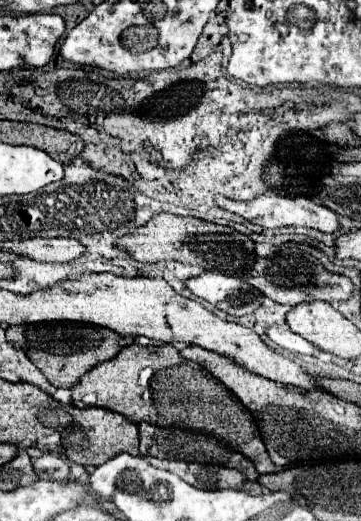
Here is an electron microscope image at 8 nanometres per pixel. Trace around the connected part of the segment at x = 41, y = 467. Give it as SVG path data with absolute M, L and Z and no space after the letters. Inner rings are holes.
M44 453L40 459L32 461L32 467L40 479L68 479L70 467L60 459L58 453Z

